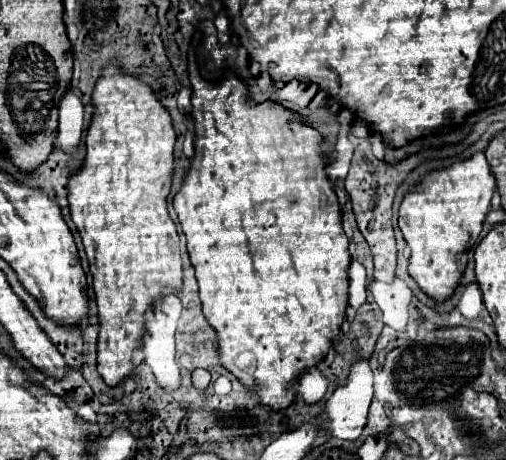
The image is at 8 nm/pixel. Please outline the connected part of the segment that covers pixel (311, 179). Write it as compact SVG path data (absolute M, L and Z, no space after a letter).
M197 70L189 72L191 80L191 104L193 112L191 118L195 122L195 156L191 160L191 168L183 180L181 192L175 196L173 206L177 212L177 218L181 222L181 230L187 238L187 252L191 256L191 264L195 268L195 276L199 282L199 294L203 302L203 314L217 332L217 350L219 350L219 362L223 368L227 368L247 390L255 392L259 396L261 406L269 406L271 410L283 410L289 408L295 396L289 396L289 384L299 380L303 372L309 368L317 366L331 346L335 344L335 336L341 330L341 324L347 316L347 292L349 292L349 240L341 228L341 214L339 214L339 204L337 196L331 188L331 182L325 176L325 158L321 156L321 144L323 138L321 134L299 122L299 116L281 108L279 104L265 102L251 106L247 98L247 84L241 82L233 72L225 72L219 82L209 82L205 80Z

